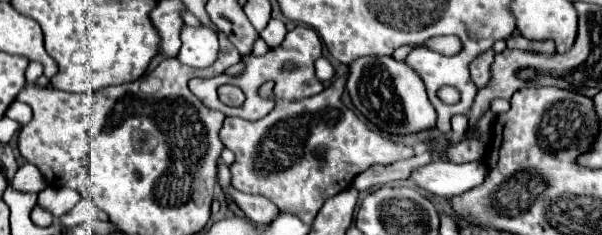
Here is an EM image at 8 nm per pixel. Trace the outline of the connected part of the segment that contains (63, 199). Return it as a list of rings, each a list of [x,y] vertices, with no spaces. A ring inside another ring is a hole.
[[[63,187],[61,191],[43,191],[41,199],[39,199],[39,205],[49,209],[53,213],[53,217],[59,217],[59,215],[67,213],[79,199],[81,199],[79,193]],[[49,193],[53,193],[53,195],[49,195]]]

